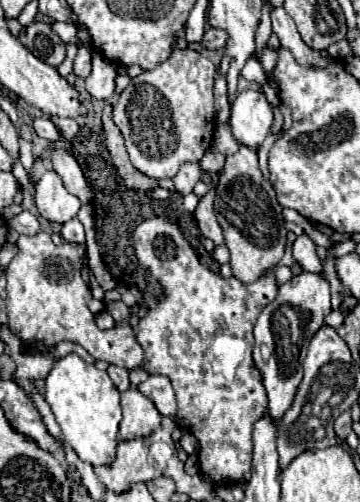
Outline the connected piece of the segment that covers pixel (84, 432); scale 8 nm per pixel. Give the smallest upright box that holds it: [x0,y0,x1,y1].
[43,354,121,466]

